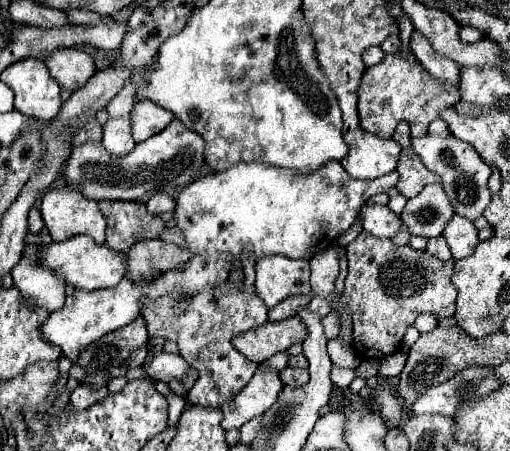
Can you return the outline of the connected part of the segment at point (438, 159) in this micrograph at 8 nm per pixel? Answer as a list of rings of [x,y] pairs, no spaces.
[[[426,134],[422,138],[412,138],[414,152],[422,158],[428,170],[440,176],[444,190],[456,210],[456,214],[474,220],[482,216],[486,206],[490,204],[490,190],[488,190],[488,178],[492,174],[490,166],[482,162],[478,152],[468,144],[454,136],[438,136],[438,134]]]

